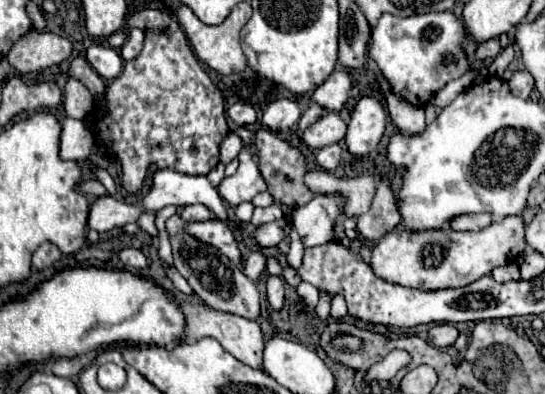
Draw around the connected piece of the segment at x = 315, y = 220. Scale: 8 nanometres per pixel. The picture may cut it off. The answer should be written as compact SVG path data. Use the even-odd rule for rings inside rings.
M327 195L313 197L307 205L299 207L291 217L303 247L325 245L333 239L333 227L339 219L339 199L327 199Z

